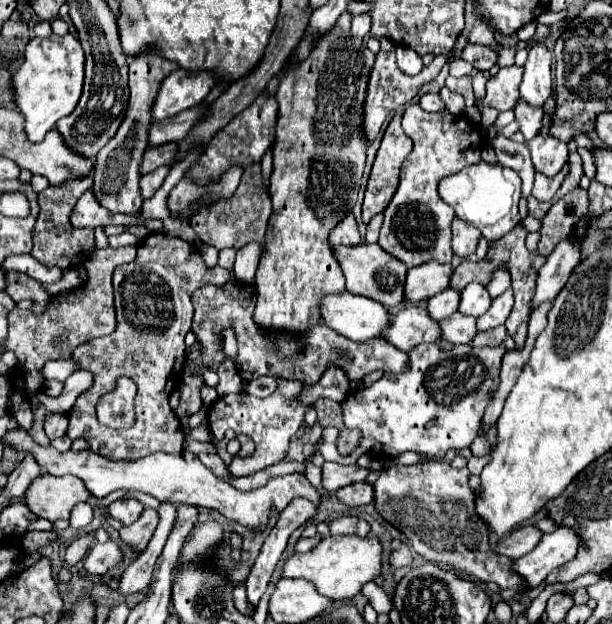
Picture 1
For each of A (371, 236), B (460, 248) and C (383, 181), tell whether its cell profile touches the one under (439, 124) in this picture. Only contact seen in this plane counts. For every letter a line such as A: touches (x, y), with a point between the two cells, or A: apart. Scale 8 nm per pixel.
A: touches (380, 228)
B: touches (451, 236)
C: touches (403, 162)

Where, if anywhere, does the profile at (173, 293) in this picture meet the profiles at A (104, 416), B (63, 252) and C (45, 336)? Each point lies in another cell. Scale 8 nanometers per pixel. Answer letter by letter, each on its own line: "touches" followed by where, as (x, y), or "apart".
A: touches (110, 392)
B: apart
C: touches (101, 336)

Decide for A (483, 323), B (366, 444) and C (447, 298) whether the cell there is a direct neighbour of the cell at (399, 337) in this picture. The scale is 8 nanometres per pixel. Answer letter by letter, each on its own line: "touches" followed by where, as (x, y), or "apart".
A: apart
B: touches (421, 342)
C: touches (430, 315)

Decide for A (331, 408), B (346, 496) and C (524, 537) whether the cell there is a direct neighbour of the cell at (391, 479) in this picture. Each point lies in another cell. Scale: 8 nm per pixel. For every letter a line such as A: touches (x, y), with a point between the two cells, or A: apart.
A: apart
B: touches (373, 494)
C: touches (504, 555)

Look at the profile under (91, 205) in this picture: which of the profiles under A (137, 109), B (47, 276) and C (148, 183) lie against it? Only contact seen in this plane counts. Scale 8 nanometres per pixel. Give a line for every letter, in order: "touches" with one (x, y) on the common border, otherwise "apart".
A: touches (98, 202)
B: apart
C: apart

